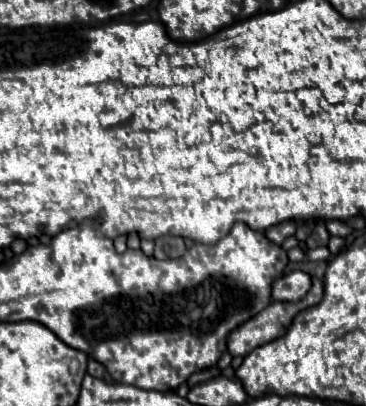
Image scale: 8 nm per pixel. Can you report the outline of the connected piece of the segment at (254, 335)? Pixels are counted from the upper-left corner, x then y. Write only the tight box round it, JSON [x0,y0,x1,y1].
[228,279,324,355]

